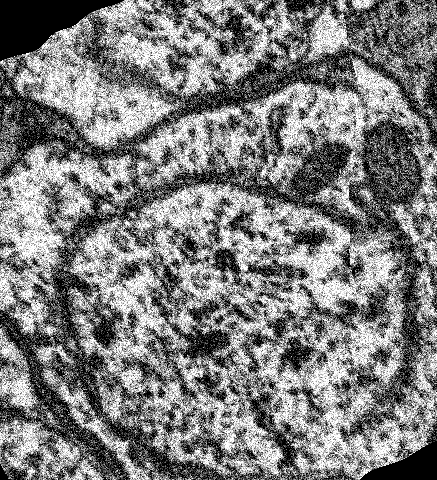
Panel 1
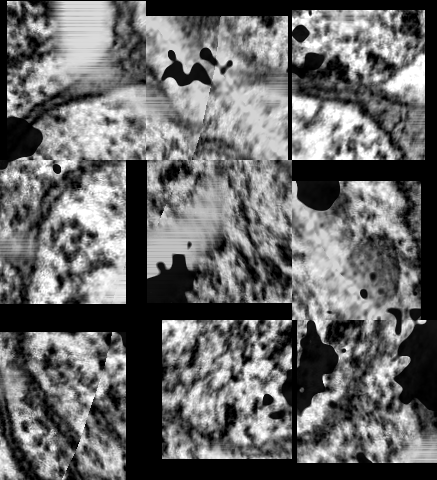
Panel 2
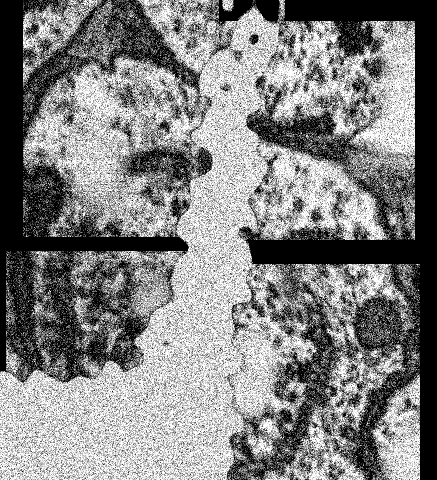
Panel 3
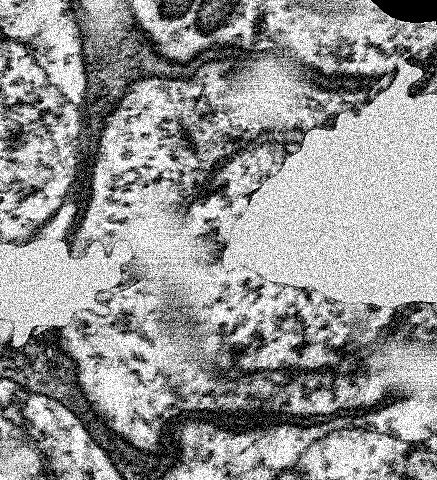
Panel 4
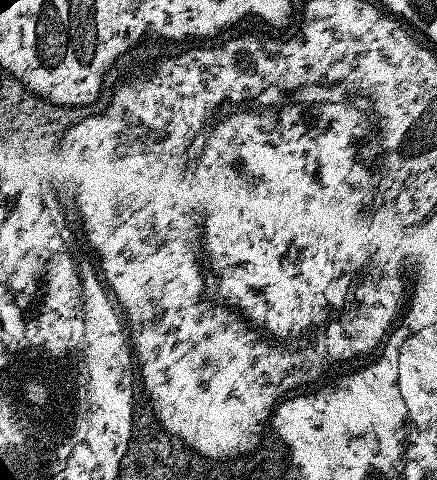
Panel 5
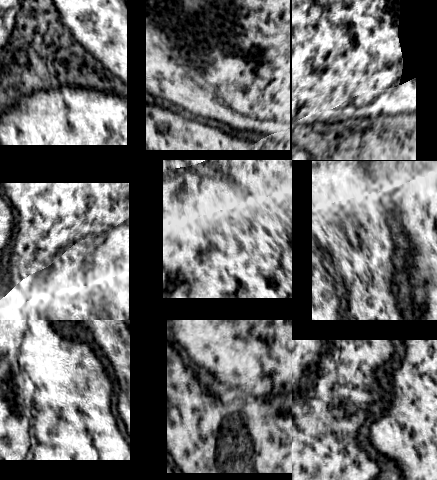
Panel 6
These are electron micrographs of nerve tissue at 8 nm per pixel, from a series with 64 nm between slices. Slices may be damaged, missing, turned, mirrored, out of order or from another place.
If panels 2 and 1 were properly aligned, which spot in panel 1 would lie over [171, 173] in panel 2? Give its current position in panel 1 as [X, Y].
[131, 236]

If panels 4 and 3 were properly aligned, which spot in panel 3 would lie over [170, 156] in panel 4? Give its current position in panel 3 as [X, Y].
[280, 221]

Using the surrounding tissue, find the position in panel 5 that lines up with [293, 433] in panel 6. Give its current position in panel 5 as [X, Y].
[337, 98]

